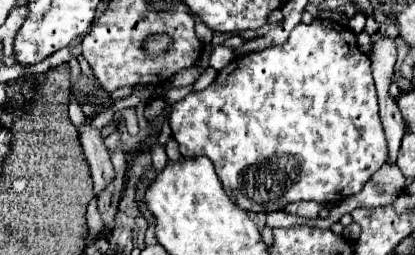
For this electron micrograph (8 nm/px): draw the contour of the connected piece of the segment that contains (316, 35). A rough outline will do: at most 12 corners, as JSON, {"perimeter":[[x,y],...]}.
{"perimeter":[[336,20],[172,104],[246,212],[342,202],[386,162]]}

